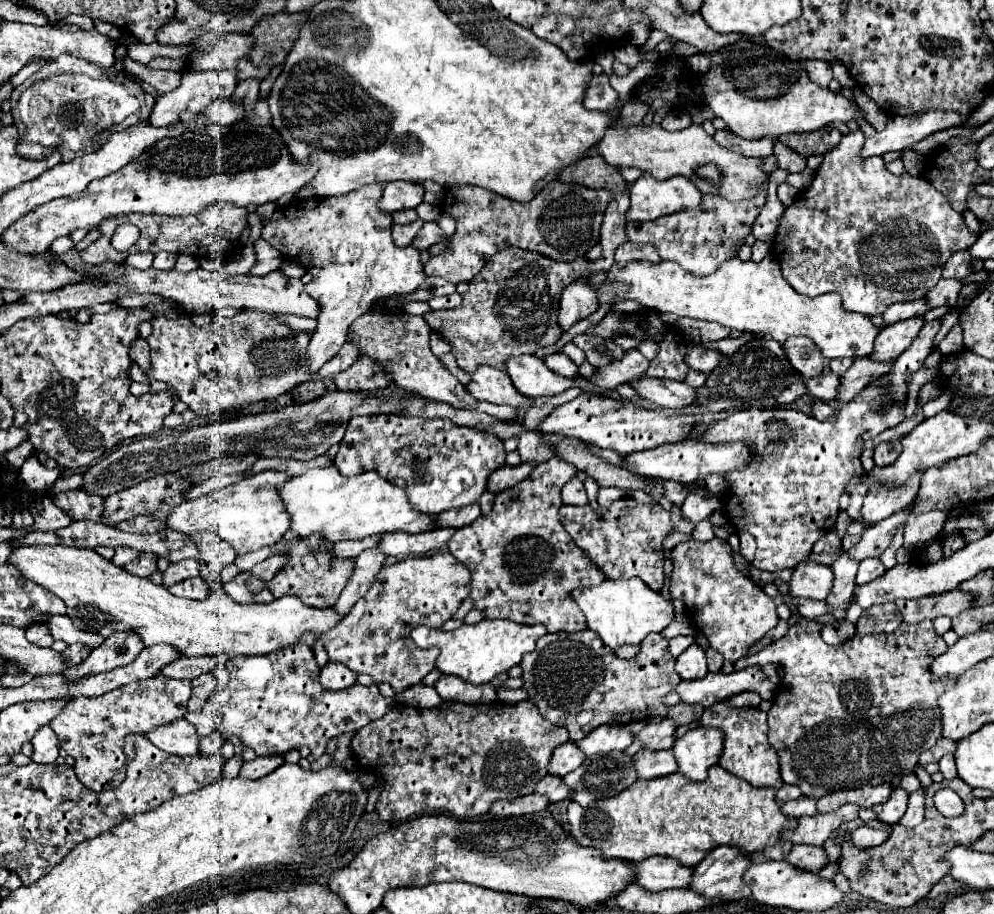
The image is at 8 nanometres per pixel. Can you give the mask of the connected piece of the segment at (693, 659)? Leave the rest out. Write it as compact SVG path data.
M693 643L677 657L675 671L679 673L681 679L701 679L707 673L705 651L697 643Z

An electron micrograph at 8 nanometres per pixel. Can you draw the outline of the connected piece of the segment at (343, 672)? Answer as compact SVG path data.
M329 663L327 667L321 669L319 673L319 683L327 689L327 691L341 691L347 689L351 685L355 685L357 681L357 673L349 671L345 665L341 663Z

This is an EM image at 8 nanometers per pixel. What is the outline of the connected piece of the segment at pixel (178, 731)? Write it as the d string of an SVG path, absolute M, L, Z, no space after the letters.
M181 719L163 727L157 727L155 731L147 733L149 741L155 743L159 749L173 753L173 755L197 755L199 753L199 735L195 727Z

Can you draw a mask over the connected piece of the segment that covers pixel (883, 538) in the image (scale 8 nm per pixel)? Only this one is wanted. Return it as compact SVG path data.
M907 509L897 511L897 513L893 513L891 517L887 517L885 521L873 525L873 527L867 527L865 533L863 533L863 537L859 539L859 543L855 543L855 545L847 551L849 559L853 559L853 561L859 563L859 561L863 561L863 559L879 557L879 555L891 545L891 539L893 539L893 535L895 535L897 527L903 525L905 513L907 513Z

